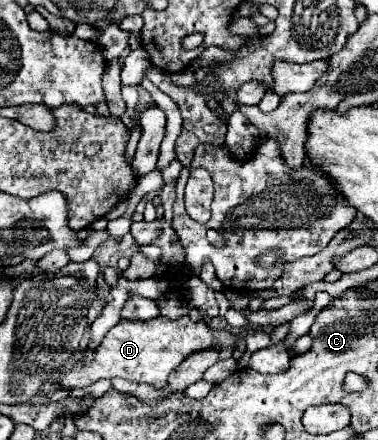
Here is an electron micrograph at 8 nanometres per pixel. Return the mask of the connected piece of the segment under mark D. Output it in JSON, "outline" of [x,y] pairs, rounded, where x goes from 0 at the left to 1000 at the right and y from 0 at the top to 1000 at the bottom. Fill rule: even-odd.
{"outline":[[[413,718],[402,727],[317,727],[249,791],[243,823],[196,823],[190,836],[153,859],[153,877],[169,886],[228,882],[265,859],[317,855],[349,868],[386,868],[407,882],[434,882],[444,850],[508,800],[550,791],[566,777],[577,777],[582,786],[608,786],[630,768],[651,768],[651,759],[656,755],[619,764],[603,750],[561,750],[545,732],[508,732],[497,718],[481,718],[471,727],[439,727],[429,718]]]}

